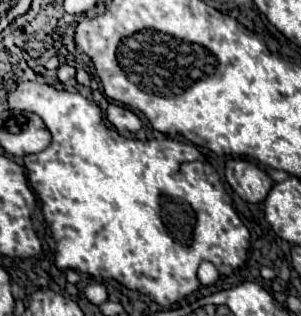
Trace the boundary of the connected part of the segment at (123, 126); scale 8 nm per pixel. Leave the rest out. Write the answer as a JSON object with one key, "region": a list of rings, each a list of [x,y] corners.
{"region":[[[110,104],[110,106],[108,106],[106,118],[110,120],[110,124],[112,124],[120,134],[122,134],[122,132],[138,132],[138,130],[142,128],[142,122],[140,122],[140,118],[138,118],[134,112],[130,112],[130,110],[122,108],[122,106],[116,106],[116,104]]]}

